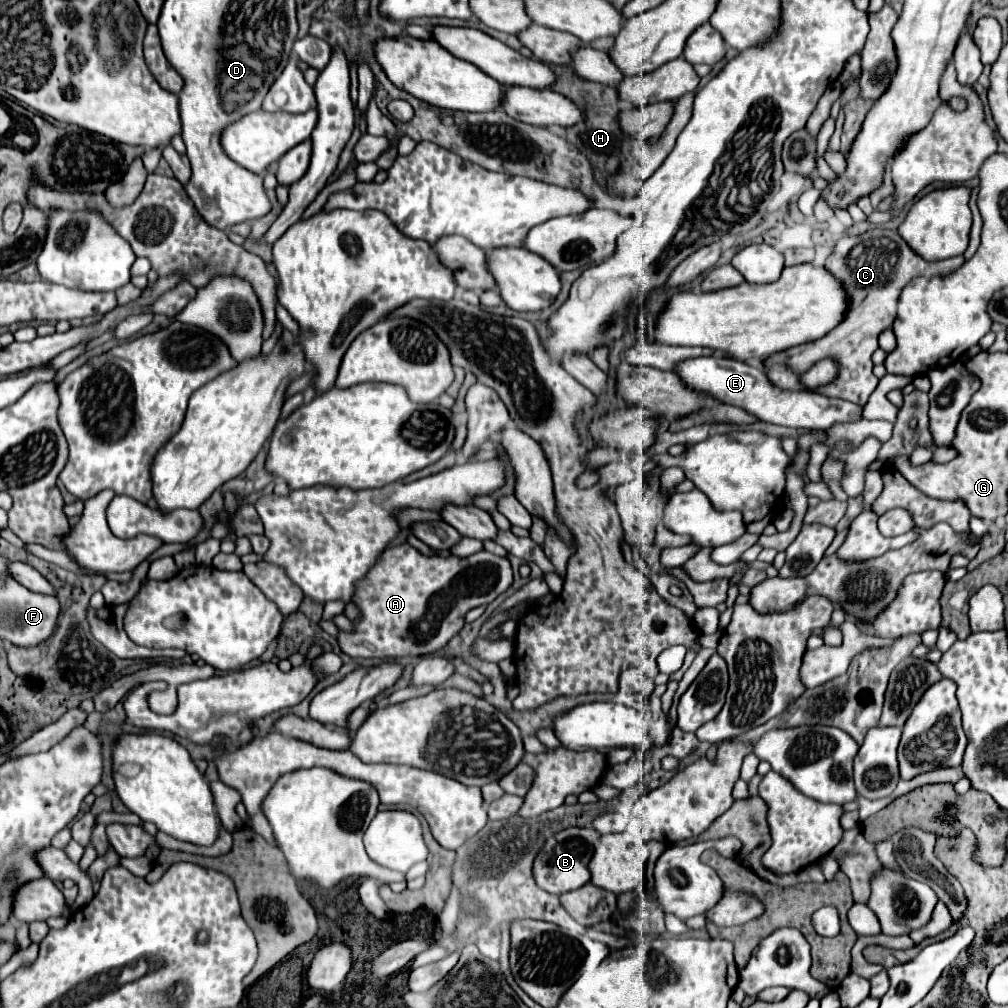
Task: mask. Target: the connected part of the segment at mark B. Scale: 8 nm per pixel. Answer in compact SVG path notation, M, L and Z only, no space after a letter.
M568 828L554 834L534 860L536 884L552 894L564 894L588 884L590 882L588 864L592 860L594 842L596 842L596 832L592 828Z

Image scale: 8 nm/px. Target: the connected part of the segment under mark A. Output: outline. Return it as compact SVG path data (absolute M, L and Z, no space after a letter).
M410 544L388 548L370 574L358 584L354 604L362 612L354 634L340 632L338 644L352 658L396 660L410 654L442 652L446 644L462 630L466 612L476 606L488 606L512 584L512 566L486 550L470 558L430 558Z

